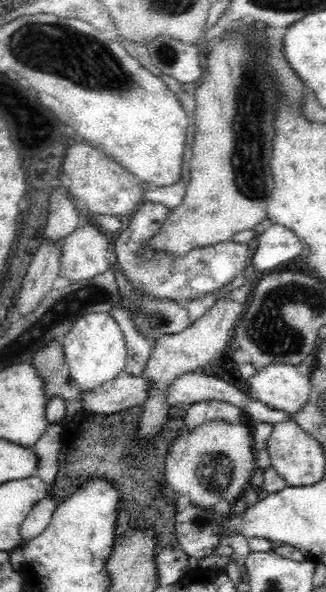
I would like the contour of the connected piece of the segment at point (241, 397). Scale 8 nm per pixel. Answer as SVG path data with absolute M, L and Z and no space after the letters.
M201 371L196 373L188 373L175 381L171 382L169 386L168 398L166 402L170 406L184 404L185 406L191 406L198 404L199 402L225 402L233 407L237 407L241 413L247 414L250 418L250 424L254 428L260 422L271 422L274 425L279 422L287 422L292 420L290 414L283 410L273 410L265 402L261 402L257 399L251 399L247 392L235 387L231 383L226 382L219 377L206 376Z

